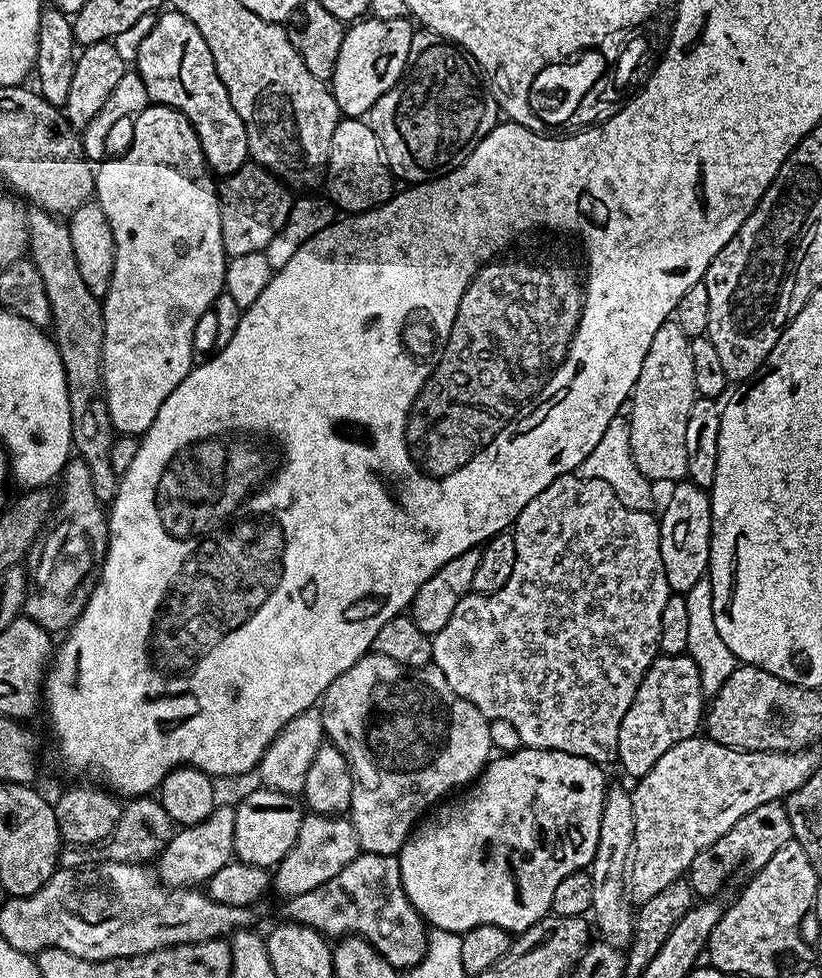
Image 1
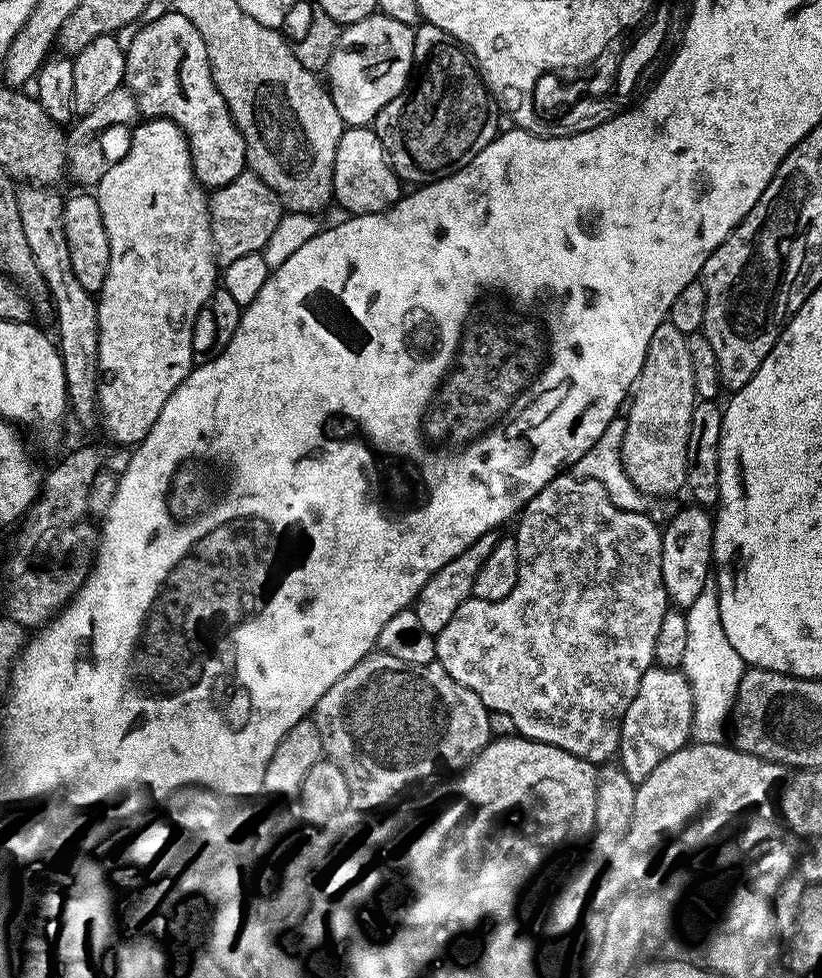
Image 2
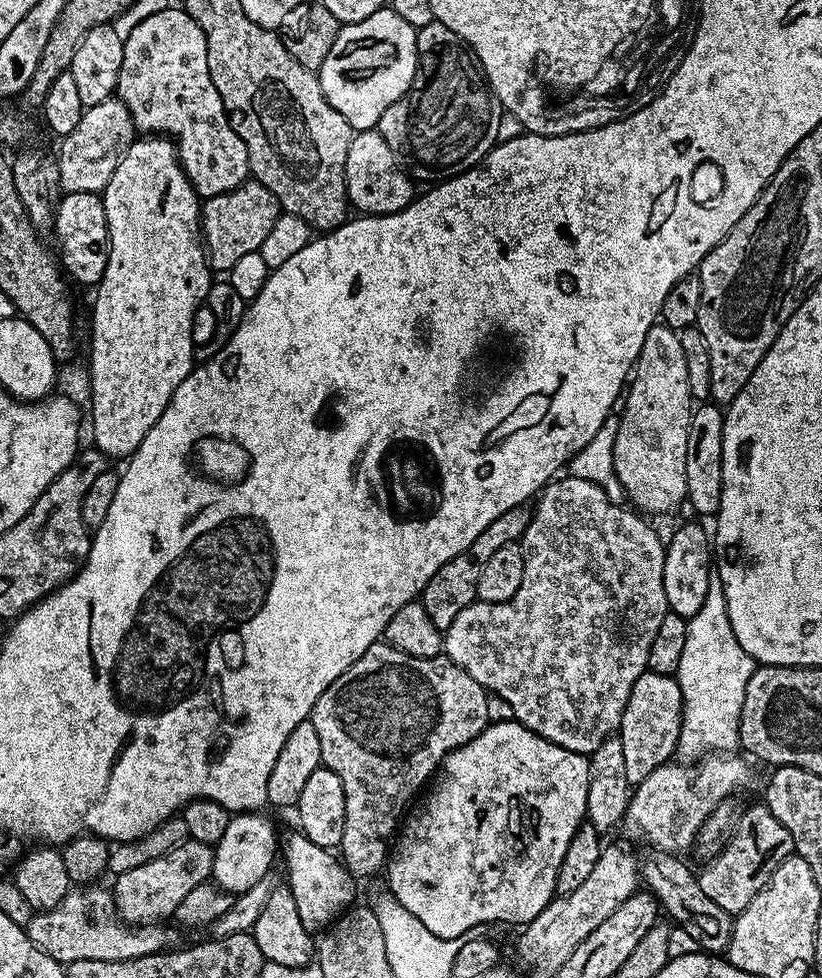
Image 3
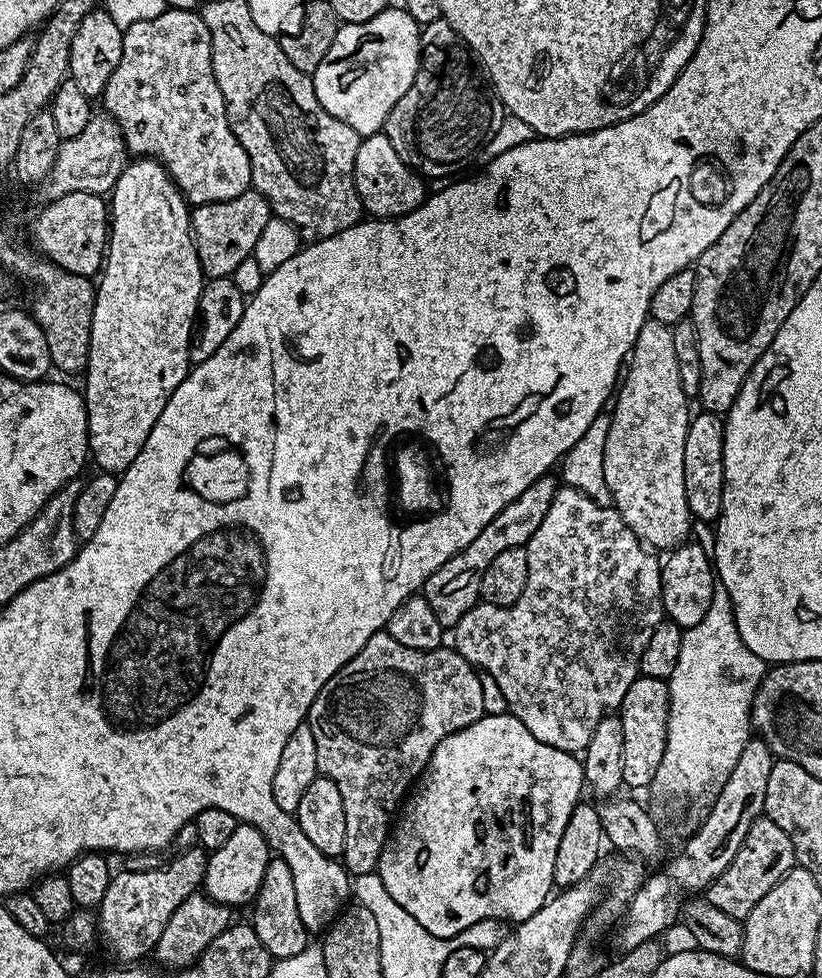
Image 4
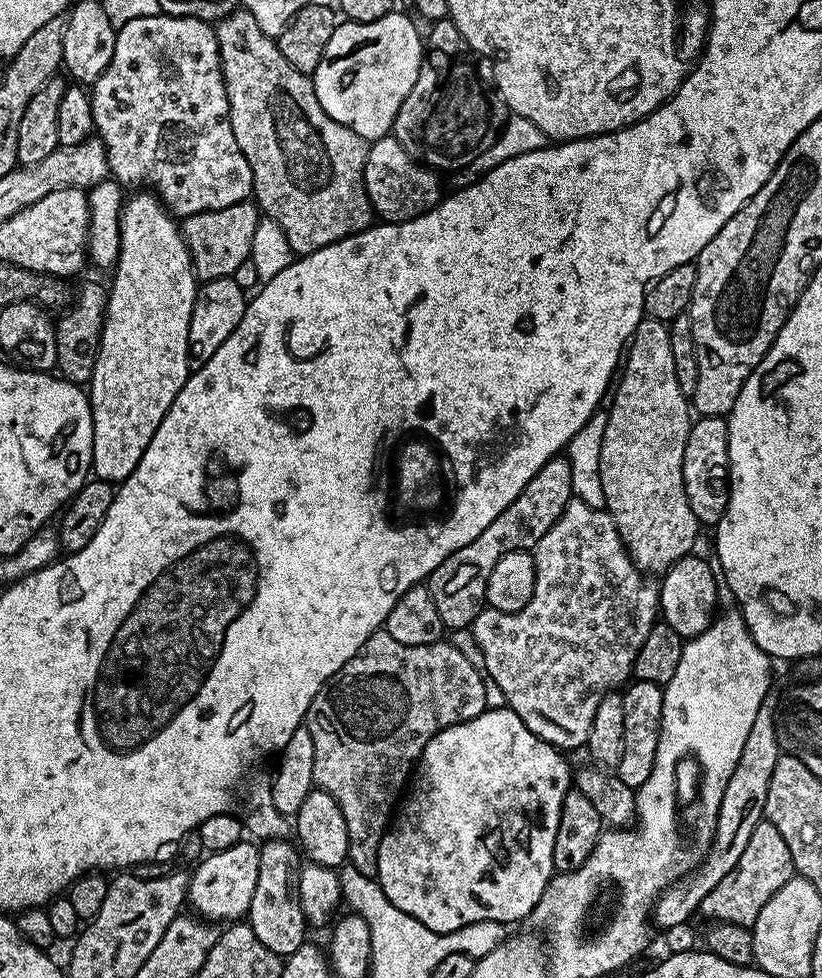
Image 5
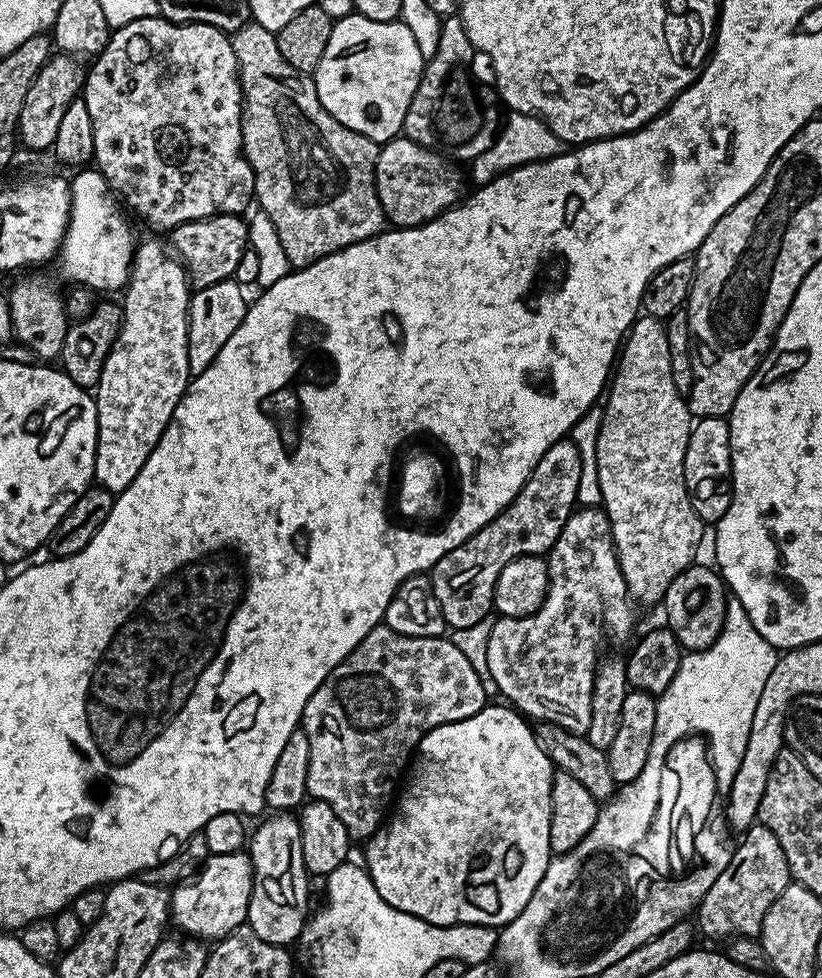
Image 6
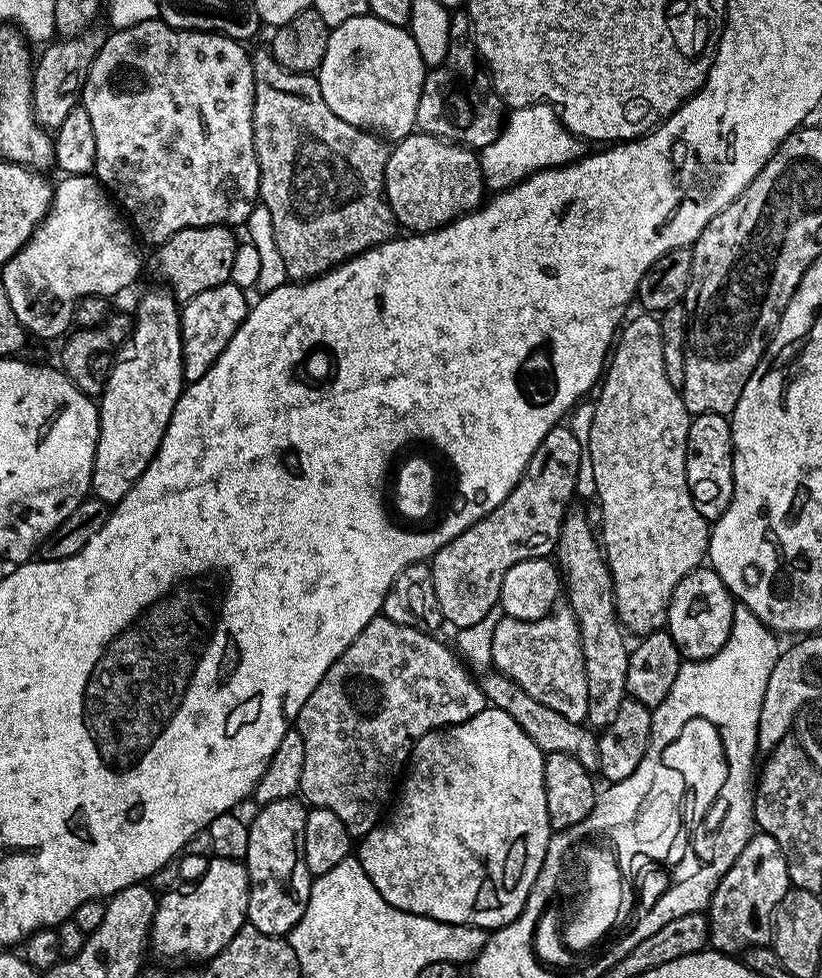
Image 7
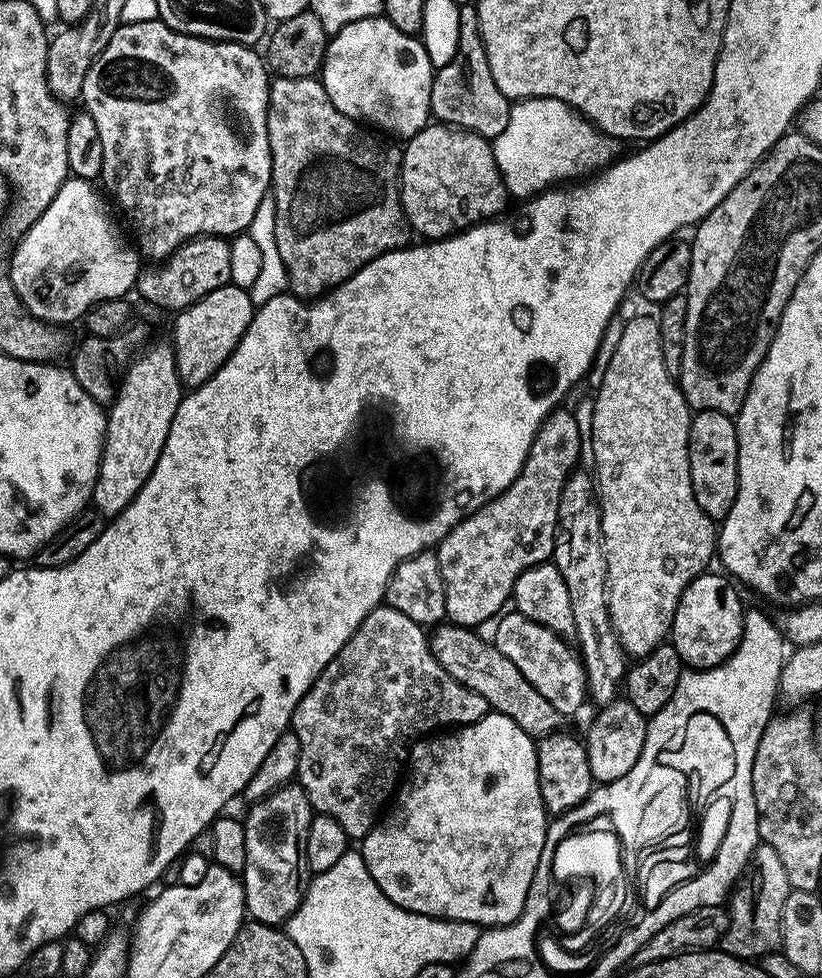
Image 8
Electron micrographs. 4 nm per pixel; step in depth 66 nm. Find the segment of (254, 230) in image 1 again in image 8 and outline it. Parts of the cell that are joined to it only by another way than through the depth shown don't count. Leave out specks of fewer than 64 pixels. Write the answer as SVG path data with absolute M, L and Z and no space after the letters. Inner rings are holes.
M195 236L165 260L141 267L134 292L146 303L156 308L169 308L169 313L175 314L206 298L210 290L218 290L231 283L229 241L222 236Z

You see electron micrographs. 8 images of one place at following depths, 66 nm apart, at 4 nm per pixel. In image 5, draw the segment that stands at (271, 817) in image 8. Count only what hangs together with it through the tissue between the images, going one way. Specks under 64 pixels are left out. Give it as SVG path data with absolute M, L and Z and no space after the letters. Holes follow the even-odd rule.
M287 839L264 840L259 845L260 869L258 886L254 886L254 898L250 902L246 922L258 934L258 942L266 950L274 950L281 958L293 956L306 942L304 928L306 921L302 914L298 882L302 867L302 856L295 843L287 844Z

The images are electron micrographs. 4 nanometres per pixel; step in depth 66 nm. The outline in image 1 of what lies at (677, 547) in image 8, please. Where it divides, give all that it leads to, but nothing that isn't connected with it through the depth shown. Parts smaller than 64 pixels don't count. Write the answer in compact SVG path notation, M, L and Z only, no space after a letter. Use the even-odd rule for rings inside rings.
M670 318L658 326L654 338L648 341L646 354L640 357L640 373L630 397L630 450L634 454L634 466L642 470L647 480L680 482L687 477L686 422L697 398L690 337L682 334L682 329Z

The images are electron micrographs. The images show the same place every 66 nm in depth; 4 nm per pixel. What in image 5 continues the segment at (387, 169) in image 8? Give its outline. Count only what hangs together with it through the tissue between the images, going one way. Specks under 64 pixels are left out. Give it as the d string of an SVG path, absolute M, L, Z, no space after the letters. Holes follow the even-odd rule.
M243 10L231 12L215 29L228 95L228 121L246 162L250 162L252 196L261 213L282 226L297 257L371 228L374 213L364 185L369 141L334 122L334 118L322 110L311 75L294 70L294 66L282 58L279 43L260 29L258 22L254 22L254 14Z

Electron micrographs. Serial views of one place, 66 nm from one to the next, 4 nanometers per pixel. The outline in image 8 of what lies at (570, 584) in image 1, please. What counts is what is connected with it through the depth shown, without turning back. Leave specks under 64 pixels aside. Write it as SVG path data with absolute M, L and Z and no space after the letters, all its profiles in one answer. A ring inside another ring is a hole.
M512 610L502 618L498 627L495 648L514 662L535 690L542 694L564 718L570 718L586 704L586 685L583 663L567 639L551 632L538 621L528 620L522 613Z

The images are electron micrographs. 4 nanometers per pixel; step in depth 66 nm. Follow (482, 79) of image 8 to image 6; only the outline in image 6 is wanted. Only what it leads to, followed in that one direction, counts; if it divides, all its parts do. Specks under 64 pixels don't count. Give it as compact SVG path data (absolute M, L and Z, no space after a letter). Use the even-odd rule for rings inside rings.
M460 15L443 17L437 53L426 60L420 85L412 95L410 110L406 110L403 135L407 139L456 162L471 162L475 156L482 154L482 150L486 150L496 141L498 129L502 124L501 105L491 87L480 88L479 82L472 77L472 59L477 59L477 56L477 50L466 34L466 26Z

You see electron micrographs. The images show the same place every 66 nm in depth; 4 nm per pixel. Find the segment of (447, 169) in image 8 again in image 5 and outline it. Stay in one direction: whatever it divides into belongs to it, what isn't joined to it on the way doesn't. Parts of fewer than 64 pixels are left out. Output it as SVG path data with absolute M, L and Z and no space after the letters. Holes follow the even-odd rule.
M389 134L381 140L371 141L364 167L364 185L373 213L381 221L401 224L404 220L421 216L423 212L440 203L442 191L440 192L440 180L436 176L439 175L427 164L409 156L395 136Z

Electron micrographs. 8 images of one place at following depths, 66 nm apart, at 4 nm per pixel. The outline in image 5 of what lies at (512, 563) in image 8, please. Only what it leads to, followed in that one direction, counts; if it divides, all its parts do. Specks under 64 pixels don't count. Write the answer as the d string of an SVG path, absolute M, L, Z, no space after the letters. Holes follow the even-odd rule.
M563 455L555 456L553 460L546 462L546 466L542 466L542 470L538 470L538 474L534 474L534 478L530 478L530 482L526 482L522 494L518 494L518 498L514 498L514 502L510 502L510 506L506 506L506 510L502 510L502 514L498 514L498 518L494 518L494 522L490 522L490 526L486 526L486 530L482 530L482 534L474 538L474 542L450 554L450 558L446 558L442 566L434 569L426 587L434 598L434 606L438 606L438 614L445 629L468 628L476 621L478 614L486 607L486 584L498 560L512 551L535 549L536 543L546 534L546 530L550 530L550 526L554 526L554 522L558 522L558 518L573 498L570 462Z

